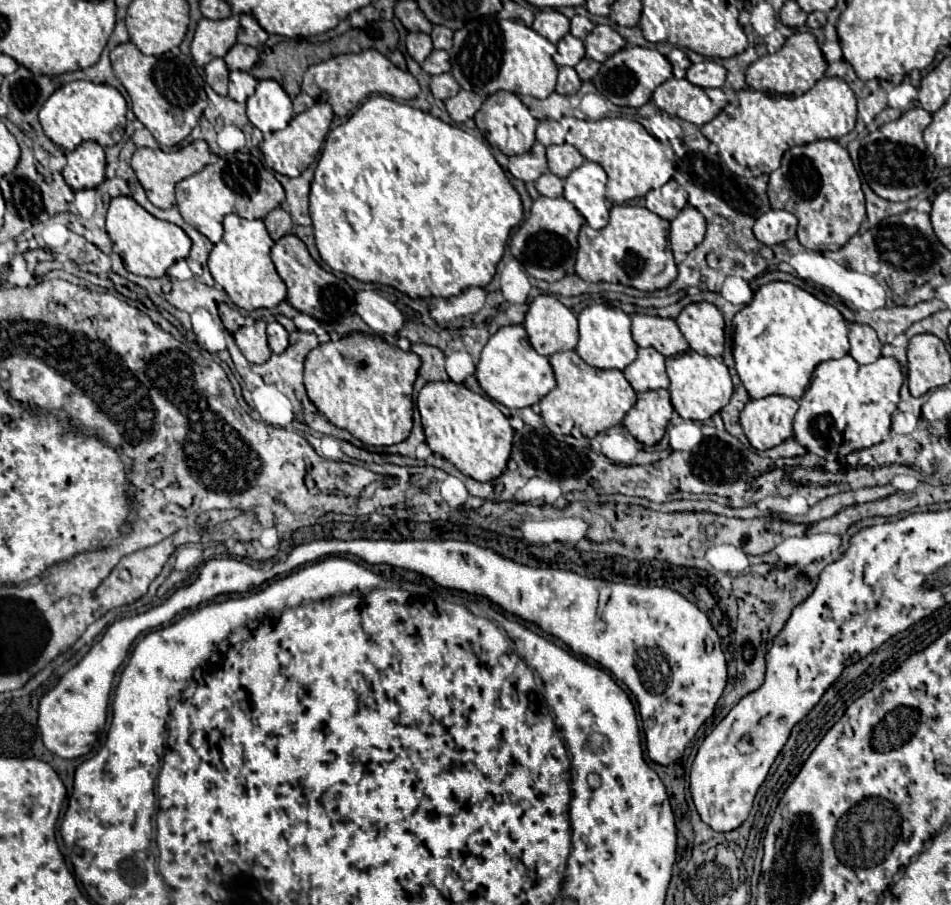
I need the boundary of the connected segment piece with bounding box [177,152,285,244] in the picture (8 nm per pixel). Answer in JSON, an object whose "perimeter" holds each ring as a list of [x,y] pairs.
{"perimeter":[[[249,152],[227,154],[215,164],[205,166],[201,172],[181,180],[177,184],[177,208],[187,224],[205,234],[213,244],[221,242],[223,216],[237,214],[241,218],[265,218],[285,200],[285,190],[279,180],[267,170],[259,158]]]}

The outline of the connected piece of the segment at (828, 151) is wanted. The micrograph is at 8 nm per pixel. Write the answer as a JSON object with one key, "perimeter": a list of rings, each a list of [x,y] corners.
{"perimeter":[[[817,140],[805,146],[789,148],[781,160],[781,166],[769,176],[769,200],[771,208],[787,210],[799,218],[797,238],[807,250],[839,250],[843,248],[849,238],[853,238],[865,220],[865,196],[861,190],[859,174],[849,158],[849,152],[835,140]]]}

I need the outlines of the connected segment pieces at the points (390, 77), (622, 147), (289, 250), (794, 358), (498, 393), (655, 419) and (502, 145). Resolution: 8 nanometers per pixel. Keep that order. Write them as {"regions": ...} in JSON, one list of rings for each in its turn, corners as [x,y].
{"regions":[[[[365,50],[359,54],[343,54],[339,58],[321,62],[321,64],[313,66],[313,80],[315,80],[315,84],[311,84],[311,66],[309,66],[309,70],[303,76],[303,84],[301,84],[303,92],[307,92],[311,98],[315,98],[319,102],[323,100],[323,102],[331,104],[331,108],[337,116],[347,116],[357,104],[361,104],[363,98],[367,98],[373,92],[389,94],[399,100],[411,100],[421,94],[417,80],[409,72],[399,70],[395,64],[391,64],[389,58],[385,58],[377,50]]],[[[561,118],[559,122],[539,122],[539,142],[545,146],[567,142],[575,146],[589,162],[599,164],[609,180],[606,183],[606,197],[615,204],[623,204],[633,198],[645,196],[649,190],[661,188],[673,178],[673,150],[663,146],[651,136],[639,122],[627,118],[601,118],[601,120],[579,120]]],[[[289,234],[289,236],[283,236],[281,240],[277,240],[275,246],[271,248],[271,260],[273,260],[281,280],[287,284],[287,302],[295,310],[309,314],[309,316],[313,316],[313,318],[317,318],[319,322],[325,322],[325,324],[339,322],[345,316],[353,314],[353,310],[355,310],[353,288],[345,280],[341,280],[335,274],[323,270],[311,258],[307,246],[297,236]]],[[[769,282],[733,318],[733,358],[737,374],[751,398],[771,394],[799,400],[817,364],[849,354],[847,320],[837,308],[789,284]]],[[[503,326],[489,338],[481,352],[475,376],[485,394],[507,408],[533,406],[557,386],[549,358],[535,352],[523,326]]],[[[647,390],[637,394],[637,404],[627,412],[623,424],[629,434],[645,446],[655,446],[671,420],[673,406],[667,390]]],[[[495,92],[489,96],[481,110],[475,114],[475,124],[479,132],[485,136],[485,140],[499,148],[505,156],[515,156],[515,154],[527,154],[531,146],[535,144],[535,126],[537,118],[531,116],[531,110],[513,94],[513,92]]]]}

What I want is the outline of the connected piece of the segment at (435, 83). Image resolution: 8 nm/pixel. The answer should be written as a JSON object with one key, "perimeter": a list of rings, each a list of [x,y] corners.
{"perimeter":[[[449,72],[439,74],[439,76],[431,76],[431,92],[435,98],[447,100],[447,98],[455,96],[459,90],[461,90],[459,84],[455,82],[455,78]]]}

